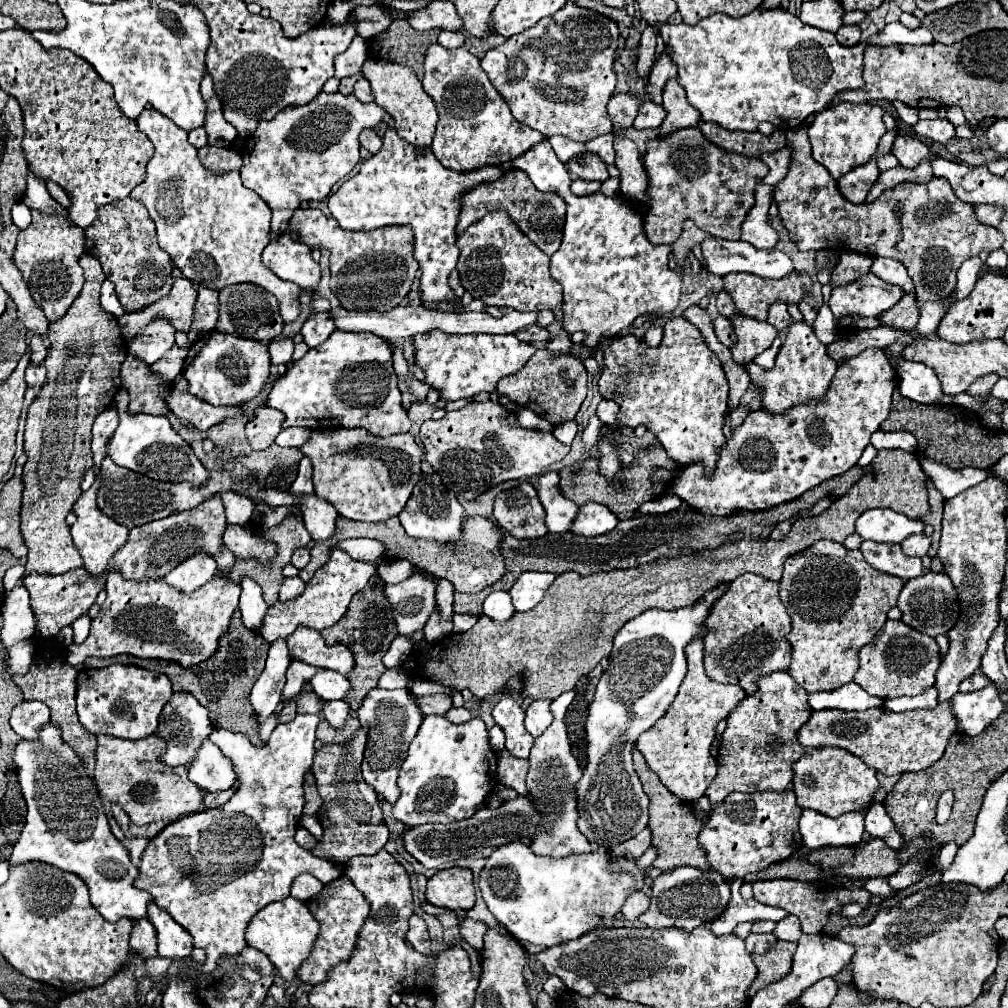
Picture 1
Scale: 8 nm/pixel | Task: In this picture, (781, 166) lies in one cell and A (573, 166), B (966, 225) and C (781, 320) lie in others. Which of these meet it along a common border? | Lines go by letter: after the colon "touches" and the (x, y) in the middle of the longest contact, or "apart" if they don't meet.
A: apart
B: touches (788, 166)
C: apart

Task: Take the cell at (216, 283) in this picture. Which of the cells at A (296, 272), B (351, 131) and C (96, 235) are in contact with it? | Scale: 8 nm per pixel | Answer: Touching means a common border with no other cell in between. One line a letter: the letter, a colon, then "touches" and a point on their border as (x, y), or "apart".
A: touches (274, 272)
B: touches (259, 196)
C: touches (153, 222)

